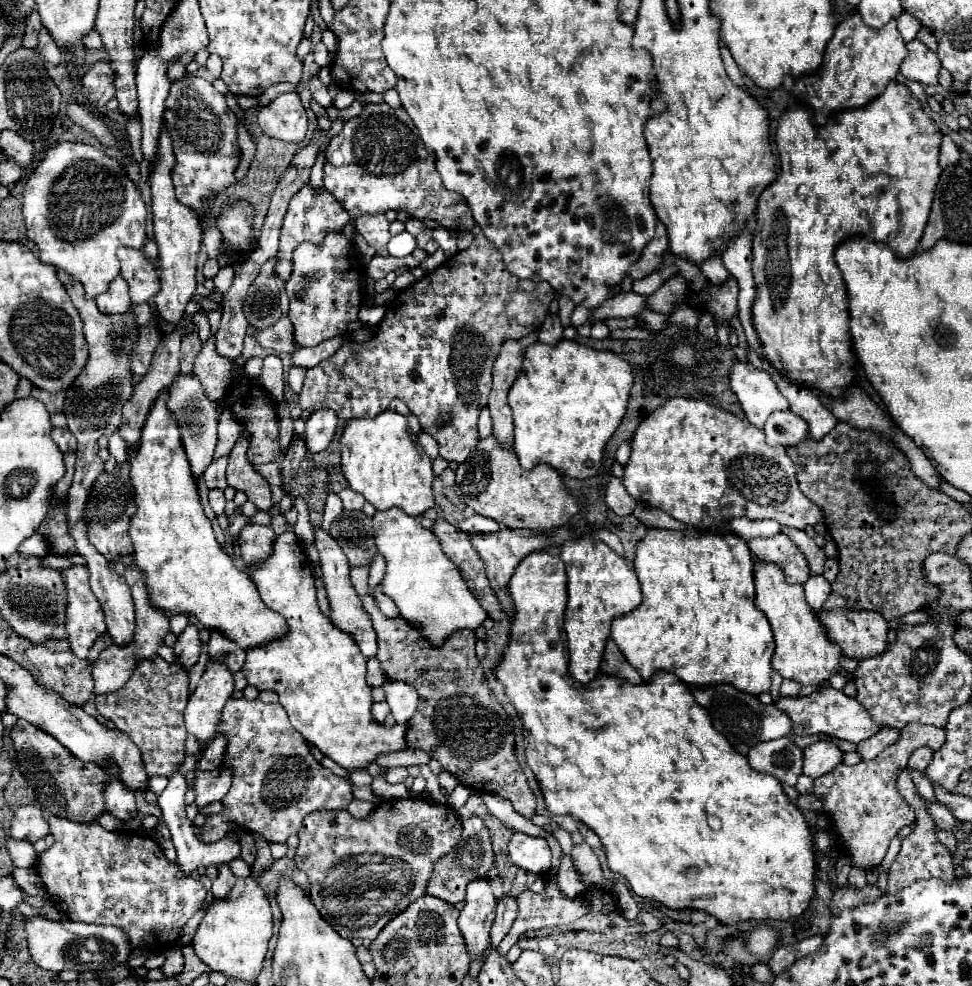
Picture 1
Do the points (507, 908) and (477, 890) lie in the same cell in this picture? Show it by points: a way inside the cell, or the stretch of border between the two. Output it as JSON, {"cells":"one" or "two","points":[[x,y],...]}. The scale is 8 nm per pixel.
{"cells":"two","points":[[491,947],[490,931],[496,916],[495,910],[497,901]]}

